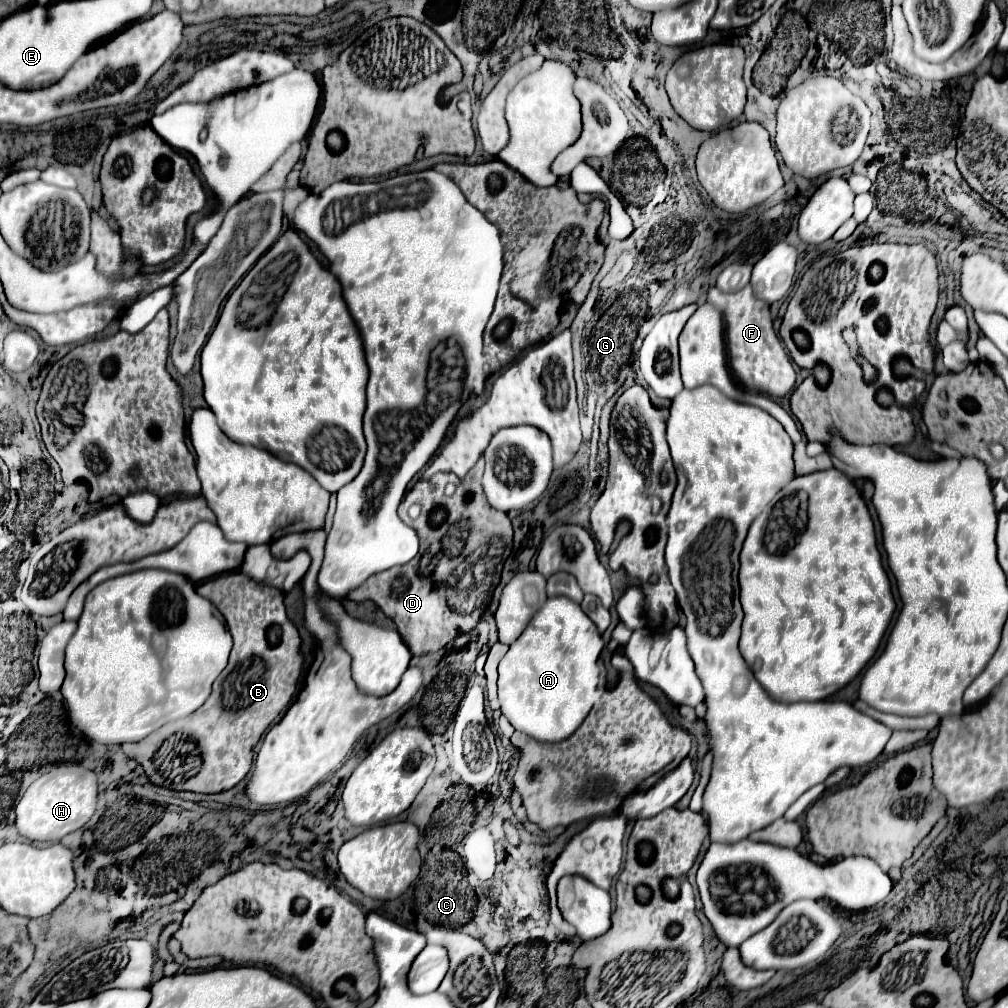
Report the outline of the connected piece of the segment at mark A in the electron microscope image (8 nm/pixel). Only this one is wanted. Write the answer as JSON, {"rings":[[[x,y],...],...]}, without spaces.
{"rings":[[[567,596],[547,598],[499,662],[499,702],[503,716],[515,730],[539,742],[569,738],[595,702],[597,658],[603,646],[599,630],[579,604],[567,600]]]}

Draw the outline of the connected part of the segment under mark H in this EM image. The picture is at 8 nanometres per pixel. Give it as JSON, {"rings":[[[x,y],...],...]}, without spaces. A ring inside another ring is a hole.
{"rings":[[[79,764],[53,766],[41,774],[23,794],[15,806],[17,830],[21,836],[39,842],[59,842],[69,832],[81,828],[95,812],[97,806],[97,774],[81,768]]]}

